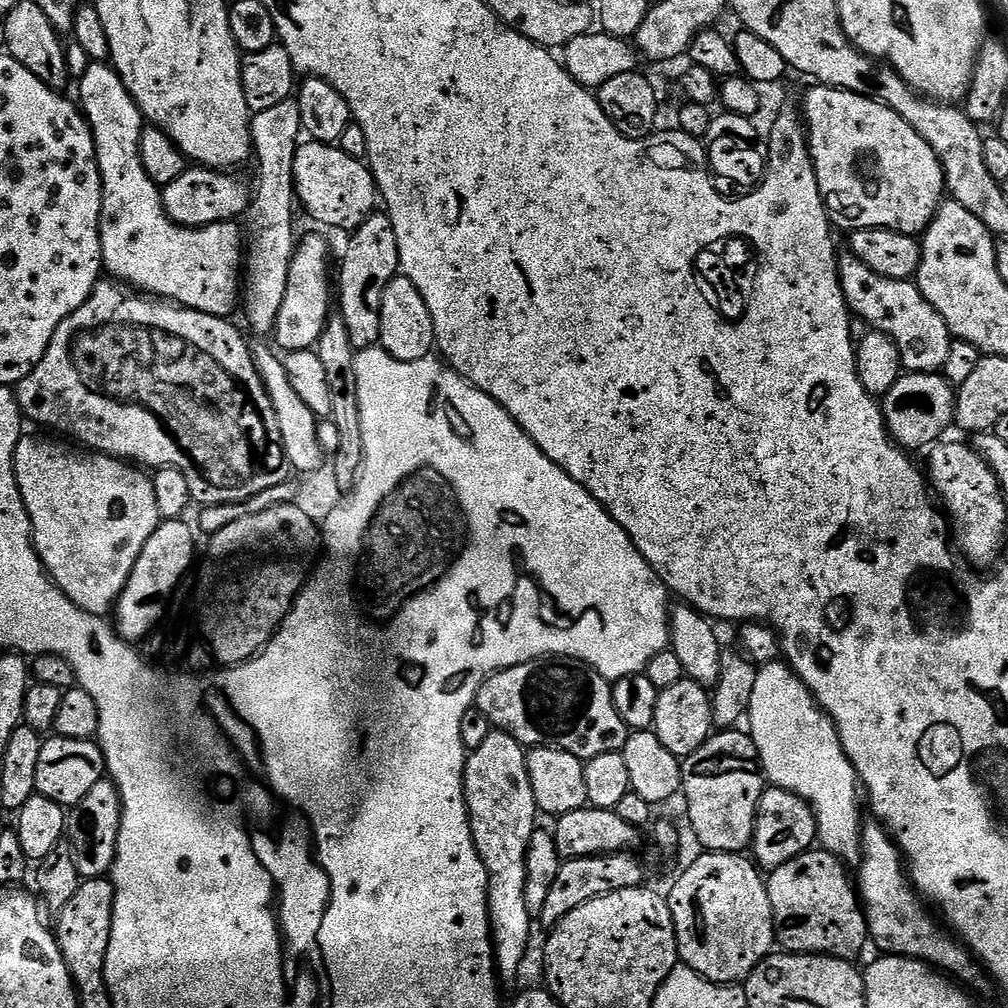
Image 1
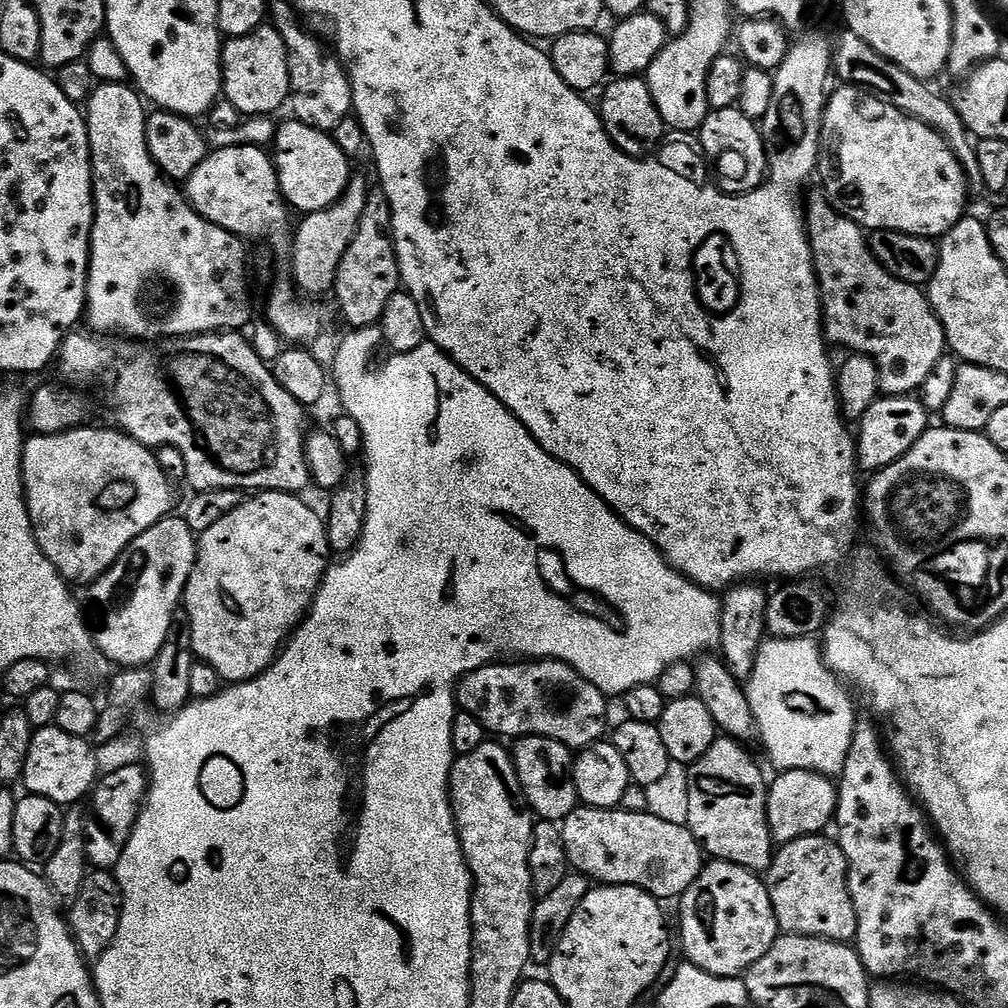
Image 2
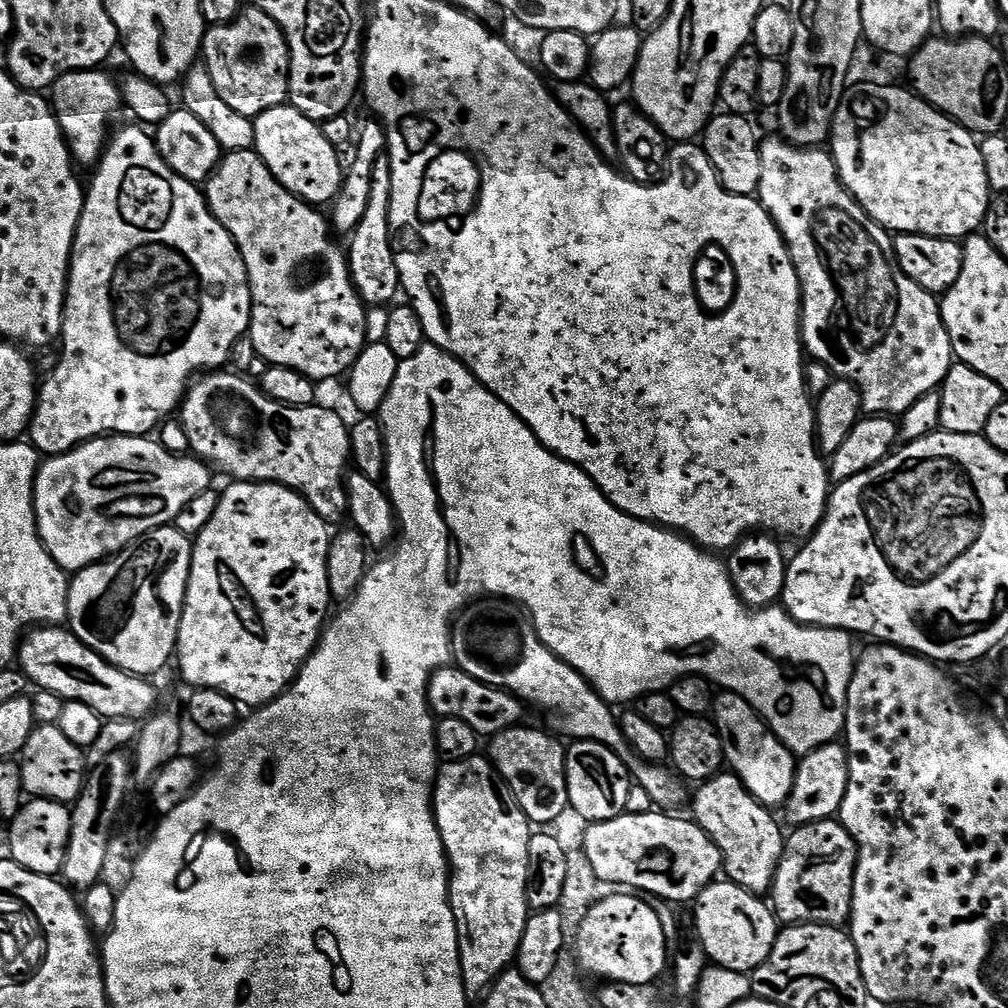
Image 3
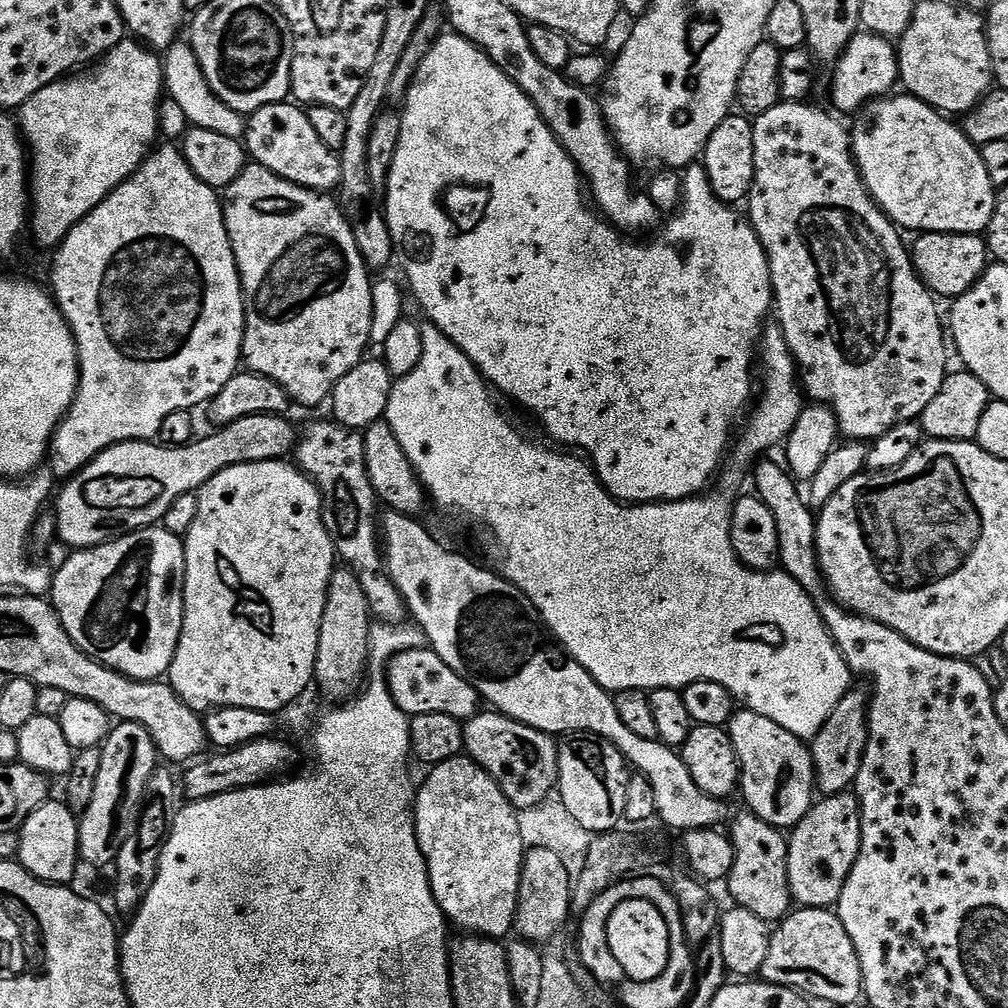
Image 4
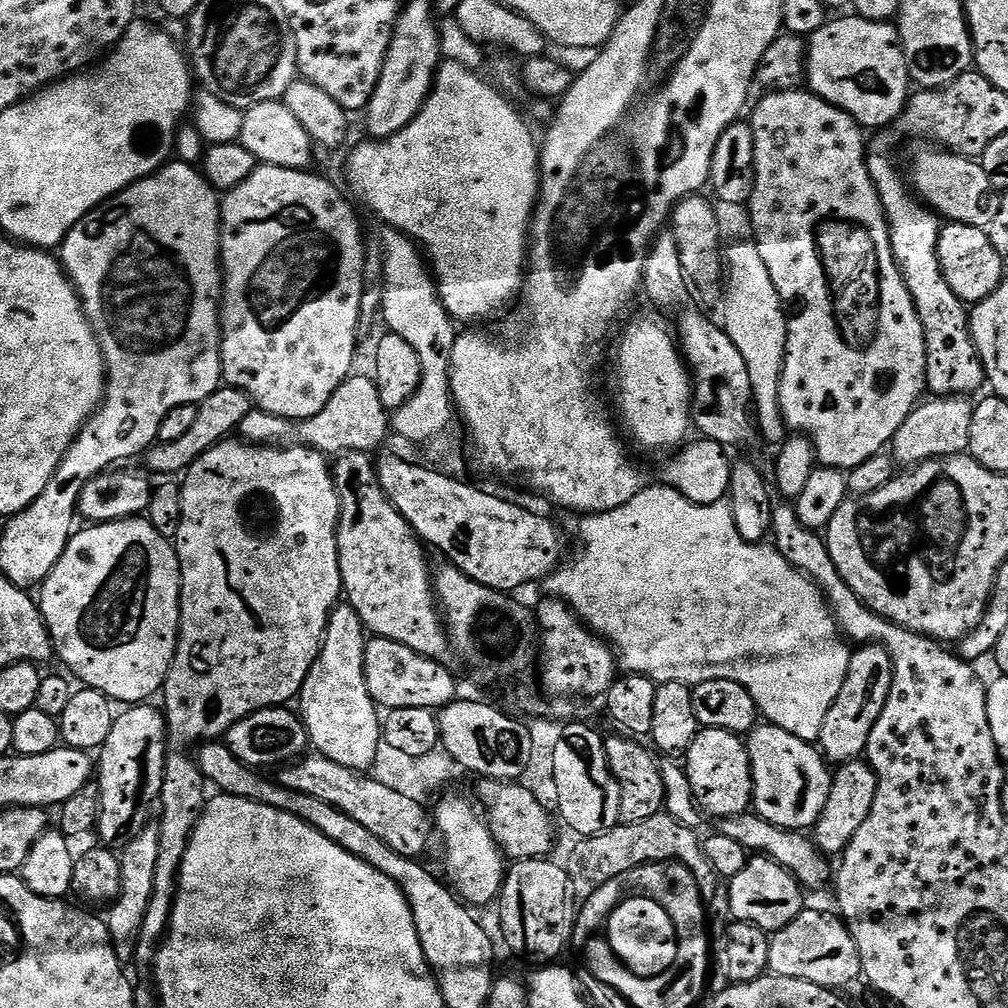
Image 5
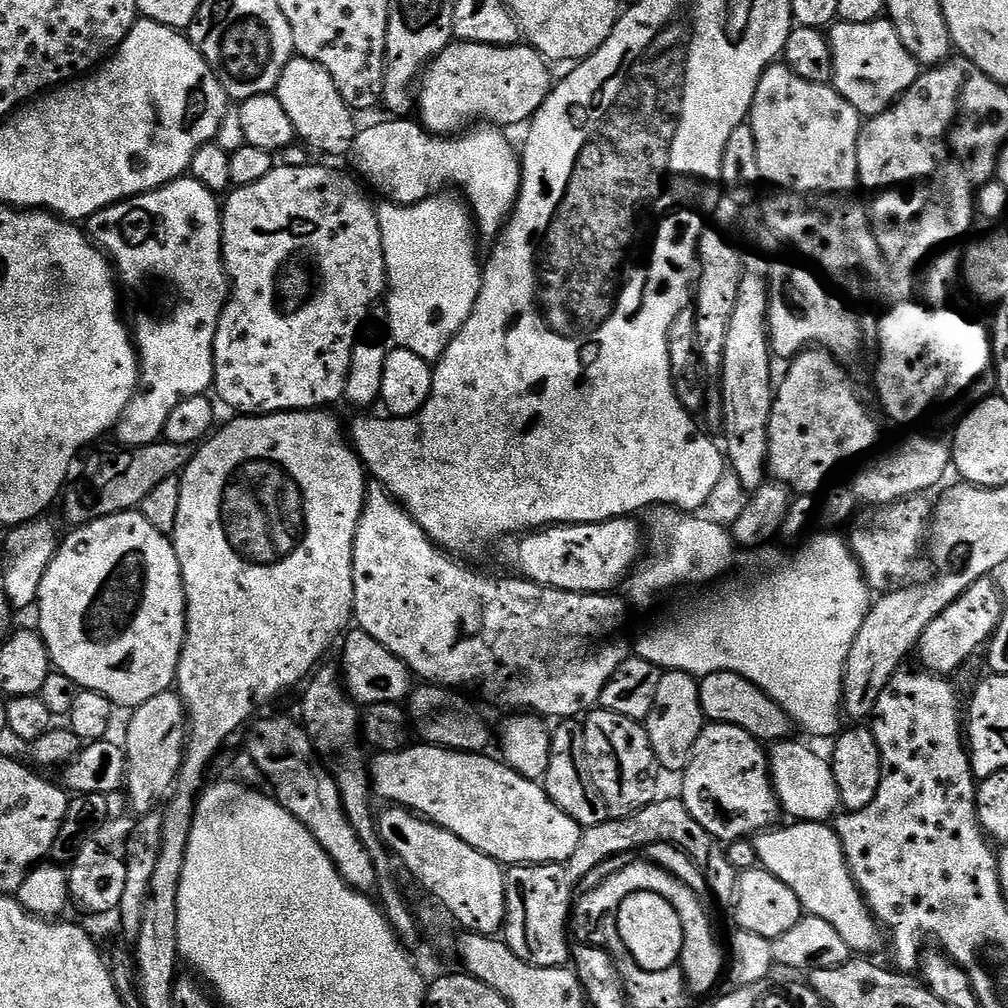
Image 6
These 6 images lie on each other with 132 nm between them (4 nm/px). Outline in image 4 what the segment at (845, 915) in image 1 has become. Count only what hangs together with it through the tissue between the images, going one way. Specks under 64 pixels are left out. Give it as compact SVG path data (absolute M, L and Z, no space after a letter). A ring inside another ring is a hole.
M848 792L817 799L812 808L791 829L788 842L788 885L792 899L802 908L831 909L846 886L846 878L860 853L862 826L860 801Z

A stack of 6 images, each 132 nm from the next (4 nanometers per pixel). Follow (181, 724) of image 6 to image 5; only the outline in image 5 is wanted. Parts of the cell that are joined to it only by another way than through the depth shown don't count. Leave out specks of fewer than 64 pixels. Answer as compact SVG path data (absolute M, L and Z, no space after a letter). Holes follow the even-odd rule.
M145 702L128 706L112 721L110 738L98 752L100 817L98 833L105 845L123 846L153 819L170 755L168 721L159 707Z

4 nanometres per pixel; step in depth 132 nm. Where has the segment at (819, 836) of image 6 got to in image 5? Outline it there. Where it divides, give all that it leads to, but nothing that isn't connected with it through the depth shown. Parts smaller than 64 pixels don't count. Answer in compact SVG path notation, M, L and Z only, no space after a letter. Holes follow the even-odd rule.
M755 814L726 816L719 821L719 824L719 835L731 838L734 842L739 842L742 847L748 849L749 853L768 856L774 862L778 862L785 870L791 872L797 882L805 889L820 888L827 880L829 883L829 857L817 848L815 839L808 837L807 840L804 837L807 835L803 831L779 828Z

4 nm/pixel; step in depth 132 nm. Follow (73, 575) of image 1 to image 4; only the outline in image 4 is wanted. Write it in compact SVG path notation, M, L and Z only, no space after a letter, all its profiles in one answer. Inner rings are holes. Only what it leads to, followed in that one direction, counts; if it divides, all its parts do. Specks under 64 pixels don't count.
M258 414L257 416L247 416L246 418L238 418L238 422L230 422L229 424L217 427L216 432L212 432L209 436L193 439L190 444L183 444L177 448L165 448L159 442L149 442L146 440L131 440L125 444L115 444L110 446L102 454L98 454L98 458L94 458L89 464L83 468L81 472L75 476L67 477L63 481L64 484L60 488L60 493L56 496L56 512L54 511L54 519L56 521L56 534L59 543L69 544L69 549L79 550L81 548L93 548L99 544L105 544L108 540L115 540L118 536L124 536L127 532L136 532L140 528L150 528L159 525L164 519L166 510L170 510L170 506L174 503L174 498L182 498L182 494L187 492L199 493L200 487L206 482L210 482L210 478L214 478L214 474L218 474L222 470L226 470L230 466L238 466L239 464L253 464L254 462L266 462L267 460L283 460L295 449L298 443L297 429L292 429L292 424L288 418L284 416L267 416L266 414Z

